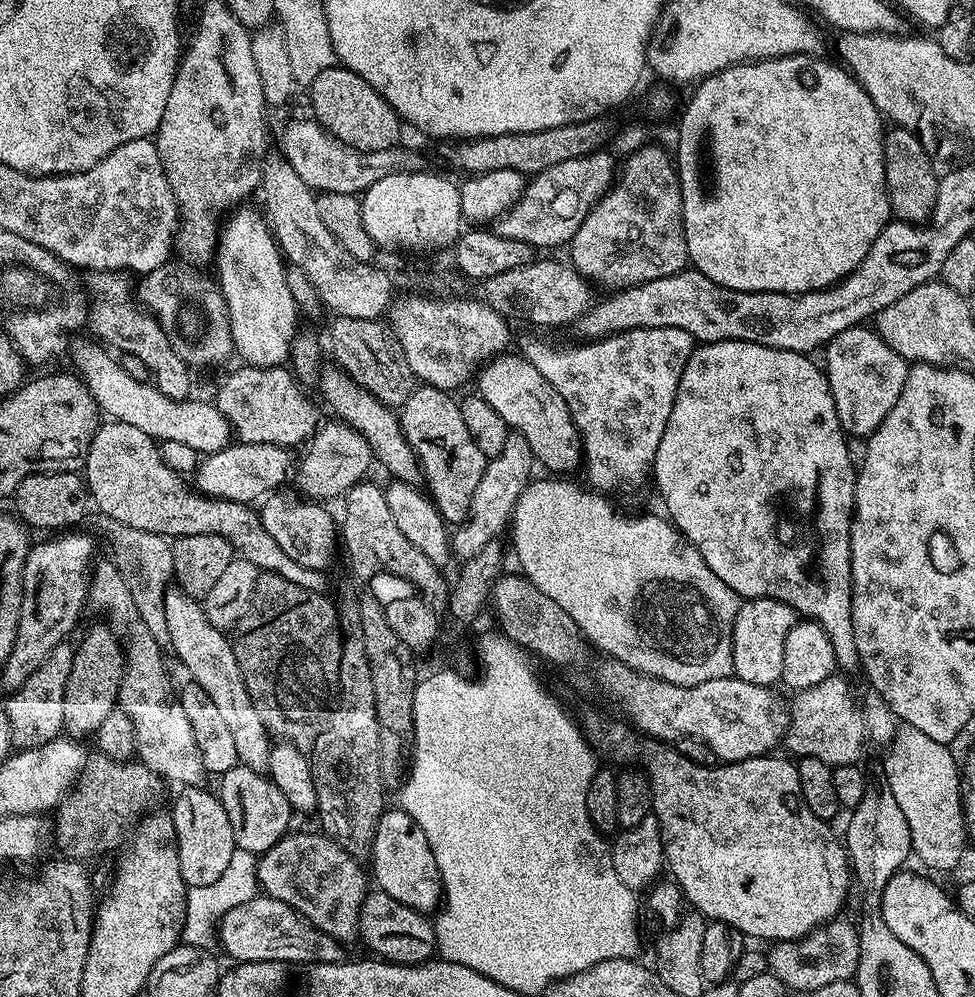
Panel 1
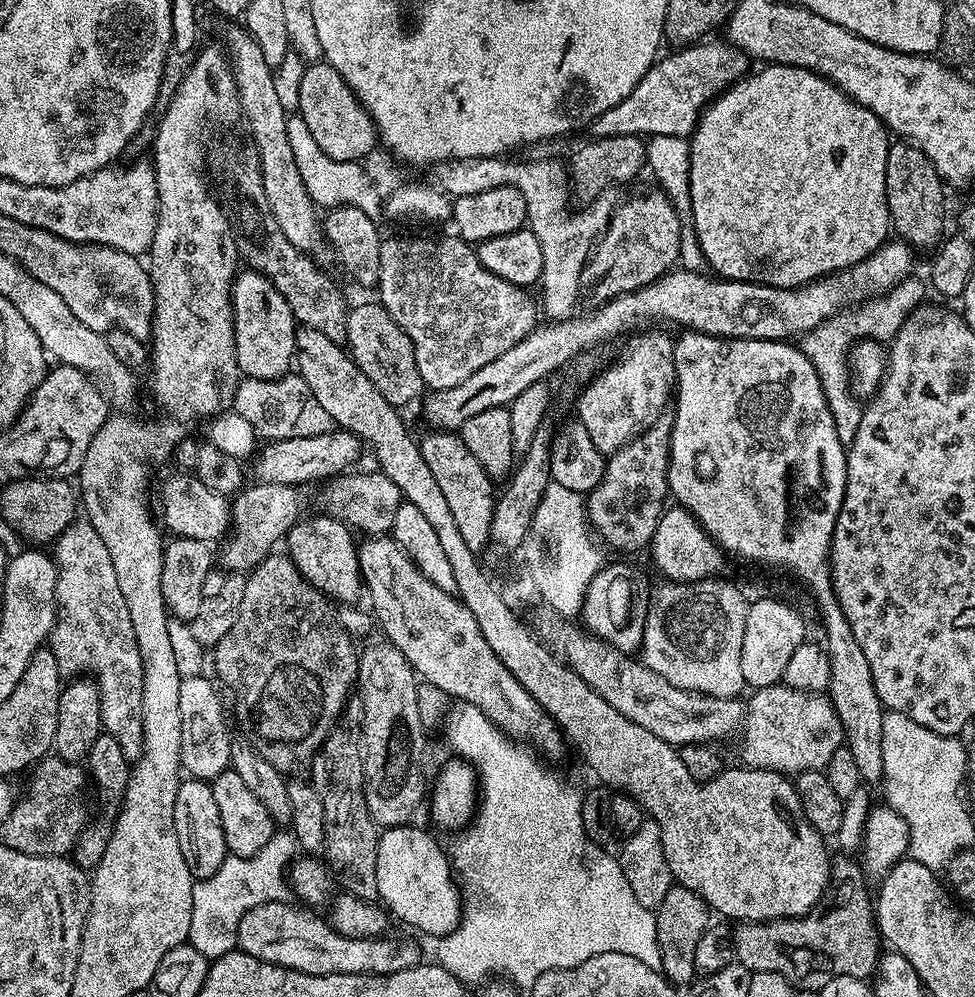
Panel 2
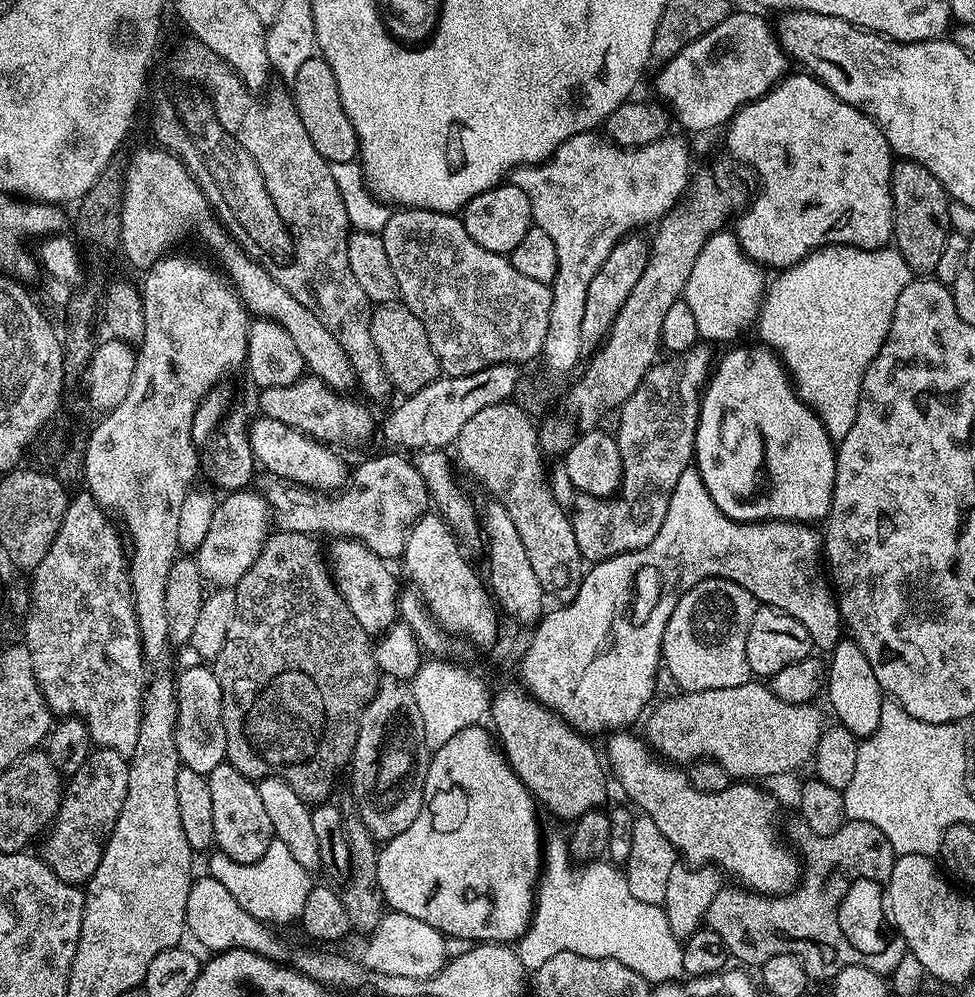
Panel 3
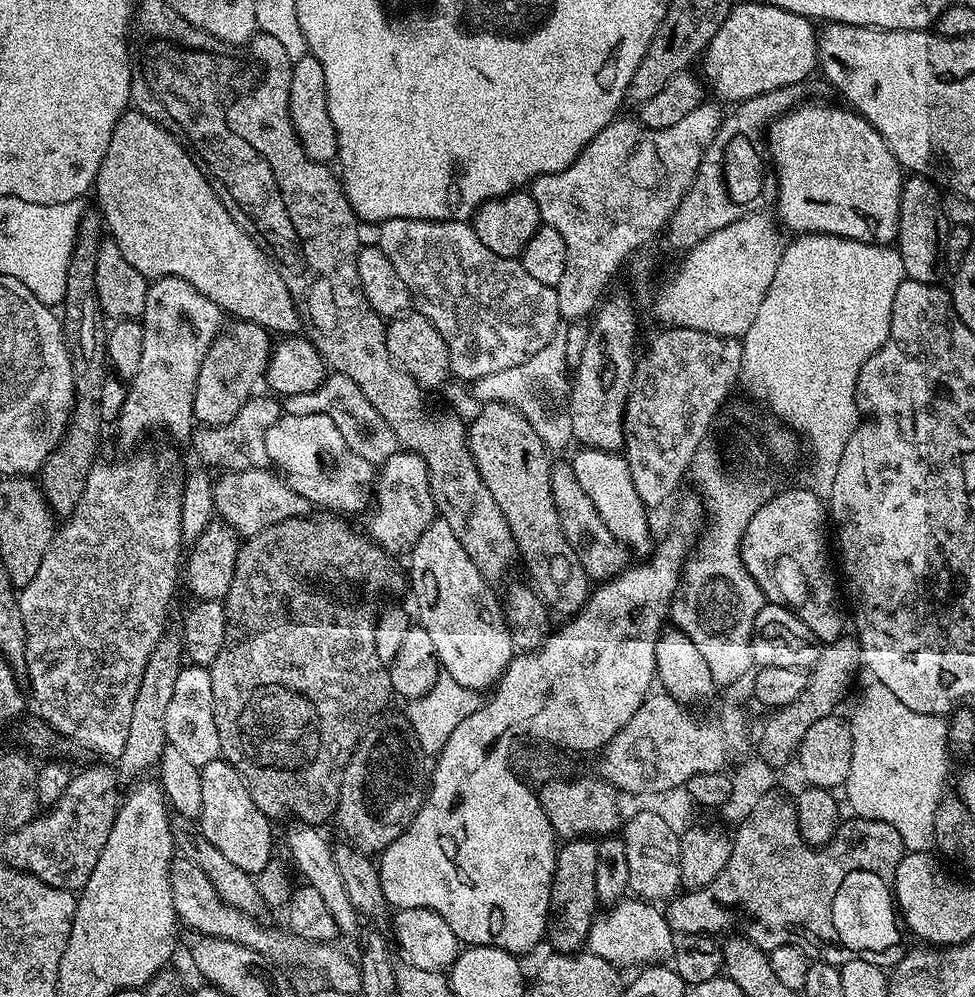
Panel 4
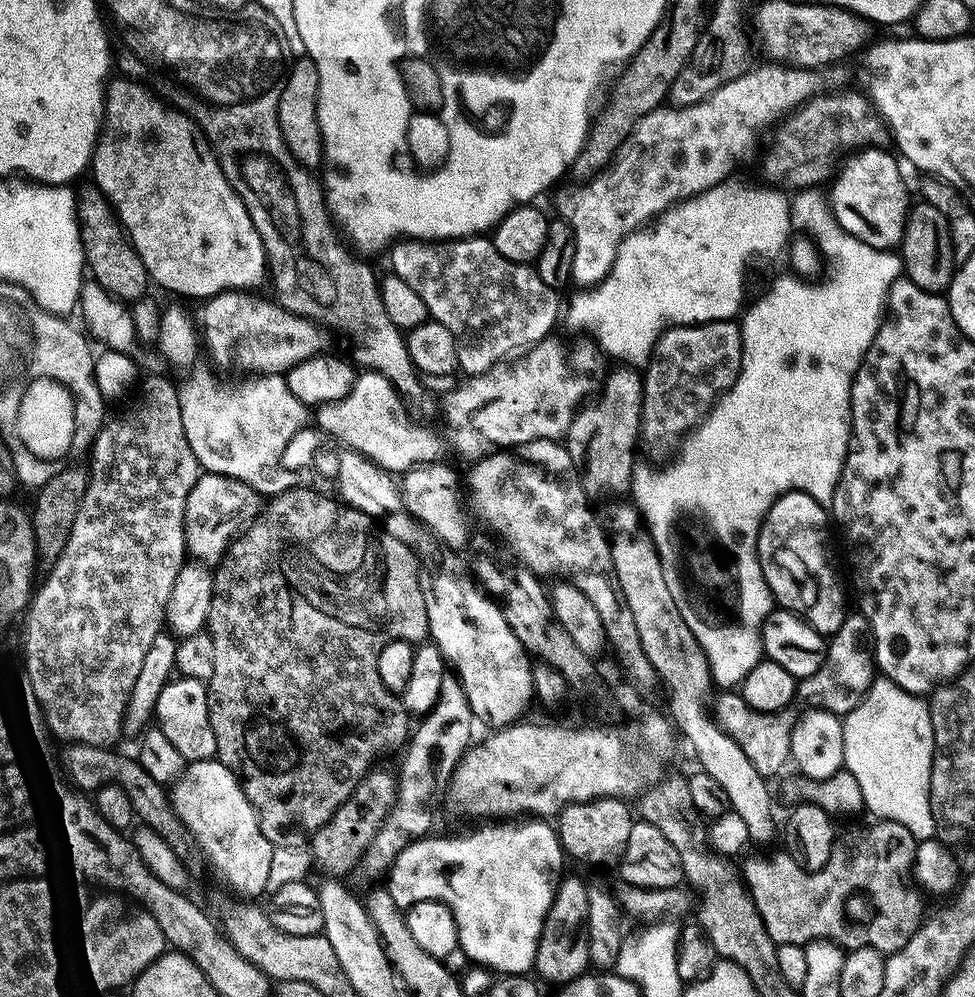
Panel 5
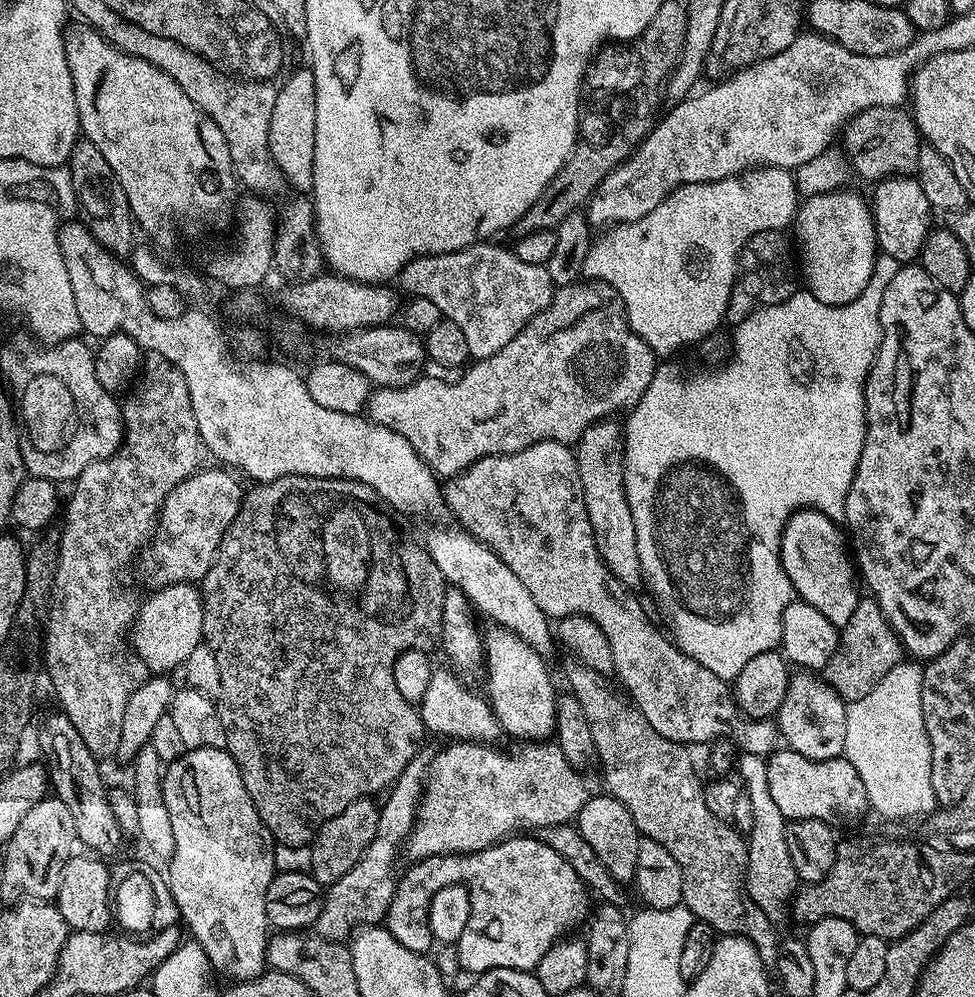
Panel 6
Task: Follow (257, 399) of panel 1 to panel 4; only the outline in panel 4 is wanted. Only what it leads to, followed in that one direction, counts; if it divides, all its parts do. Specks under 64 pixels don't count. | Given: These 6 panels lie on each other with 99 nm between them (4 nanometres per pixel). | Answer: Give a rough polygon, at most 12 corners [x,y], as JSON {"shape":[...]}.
{"shape":[[345,376],[287,397],[290,415],[327,416],[372,465],[398,451],[394,430]]}

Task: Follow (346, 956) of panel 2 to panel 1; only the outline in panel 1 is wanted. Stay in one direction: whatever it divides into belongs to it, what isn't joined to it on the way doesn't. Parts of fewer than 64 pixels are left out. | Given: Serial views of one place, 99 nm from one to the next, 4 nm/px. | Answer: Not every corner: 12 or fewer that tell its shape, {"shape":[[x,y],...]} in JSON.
{"shape":[[257,894],[219,922],[218,944],[249,964],[335,964],[341,941]]}

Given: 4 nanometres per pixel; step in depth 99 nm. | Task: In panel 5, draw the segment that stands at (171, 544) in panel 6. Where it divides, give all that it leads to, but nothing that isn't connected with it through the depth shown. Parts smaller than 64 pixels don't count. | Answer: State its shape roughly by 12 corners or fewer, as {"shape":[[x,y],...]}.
{"shape":[[204,472],[186,498],[184,546],[216,562],[260,515],[261,493]]}

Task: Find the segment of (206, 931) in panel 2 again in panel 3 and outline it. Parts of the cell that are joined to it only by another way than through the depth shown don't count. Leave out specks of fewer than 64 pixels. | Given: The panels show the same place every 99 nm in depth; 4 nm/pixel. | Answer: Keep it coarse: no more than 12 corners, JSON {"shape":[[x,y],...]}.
{"shape":[[281,840],[239,863],[219,850],[207,873],[258,920],[300,918],[314,879]]}

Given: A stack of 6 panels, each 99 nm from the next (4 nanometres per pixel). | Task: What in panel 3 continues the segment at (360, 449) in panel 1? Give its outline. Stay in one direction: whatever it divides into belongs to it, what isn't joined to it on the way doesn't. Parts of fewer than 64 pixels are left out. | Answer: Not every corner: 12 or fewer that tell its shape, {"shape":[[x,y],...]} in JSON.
{"shape":[[229,491],[194,553],[216,588],[235,589],[269,538],[259,491]]}

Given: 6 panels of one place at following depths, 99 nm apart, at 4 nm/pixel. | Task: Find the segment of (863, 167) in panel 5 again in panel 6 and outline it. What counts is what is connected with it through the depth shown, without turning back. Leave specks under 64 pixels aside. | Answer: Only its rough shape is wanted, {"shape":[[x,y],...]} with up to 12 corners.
{"shape":[[911,176],[873,188],[879,251],[915,261],[934,210]]}

